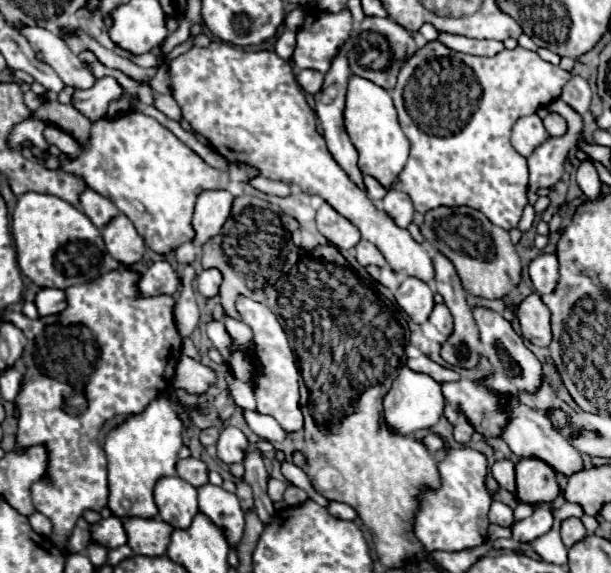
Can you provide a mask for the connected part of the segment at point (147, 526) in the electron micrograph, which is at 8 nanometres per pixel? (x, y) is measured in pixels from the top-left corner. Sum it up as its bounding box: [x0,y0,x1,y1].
[124,517,174,557]

